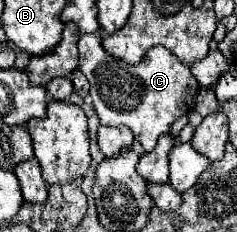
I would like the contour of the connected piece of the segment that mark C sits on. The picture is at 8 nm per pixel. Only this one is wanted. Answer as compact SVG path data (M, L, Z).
M99 31L79 37L79 69L91 83L93 109L103 125L129 127L135 135L135 141L139 141L145 151L153 151L159 135L169 135L171 125L183 113L191 111L199 85L191 75L189 65L179 61L163 45L151 47L137 65L129 65L111 57L101 47L101 39L103 35Z

